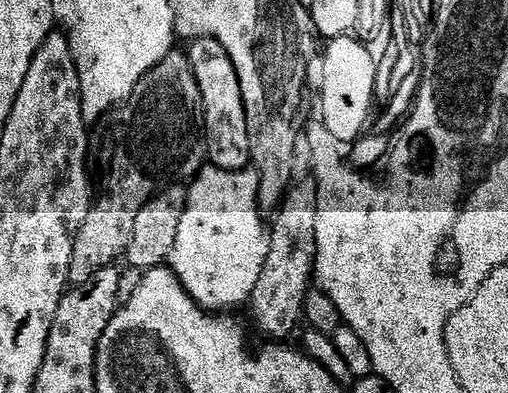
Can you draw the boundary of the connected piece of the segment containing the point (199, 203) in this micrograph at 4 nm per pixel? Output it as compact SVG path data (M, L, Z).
M205 166L196 173L191 184L192 189L187 189L182 218L178 222L178 238L174 238L174 246L168 251L167 267L172 269L190 298L194 298L194 302L209 313L236 310L232 308L239 304L247 305L252 298L252 291L261 277L266 256L270 253L270 228L266 222L264 225L264 220L260 217L262 209L258 202L260 174L252 166L237 172Z

